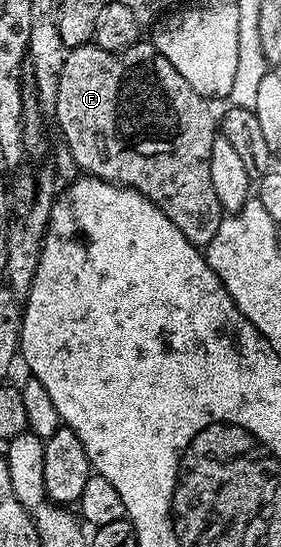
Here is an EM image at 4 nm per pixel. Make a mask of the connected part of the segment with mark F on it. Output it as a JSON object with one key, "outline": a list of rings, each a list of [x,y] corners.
{"outline":[[[90,42],[66,51],[63,74],[59,74],[59,98],[55,121],[57,120],[58,126],[61,127],[61,136],[69,147],[70,158],[81,167],[82,173],[96,176],[98,180],[106,180],[108,184],[133,188],[146,196],[152,204],[159,206],[159,210],[163,210],[163,214],[167,214],[167,218],[171,218],[171,222],[179,226],[183,238],[187,238],[195,245],[204,246],[211,242],[211,238],[215,238],[215,230],[219,230],[223,219],[221,203],[219,198],[215,198],[215,186],[211,186],[211,146],[213,139],[219,134],[219,124],[215,119],[215,112],[213,116],[212,110],[209,109],[209,104],[210,101],[206,97],[200,96],[195,90],[191,90],[191,86],[187,86],[183,74],[179,74],[179,70],[175,70],[175,66],[171,66],[171,62],[163,58],[163,54],[156,52],[152,43],[138,42],[132,44],[126,52],[108,52]]]}

